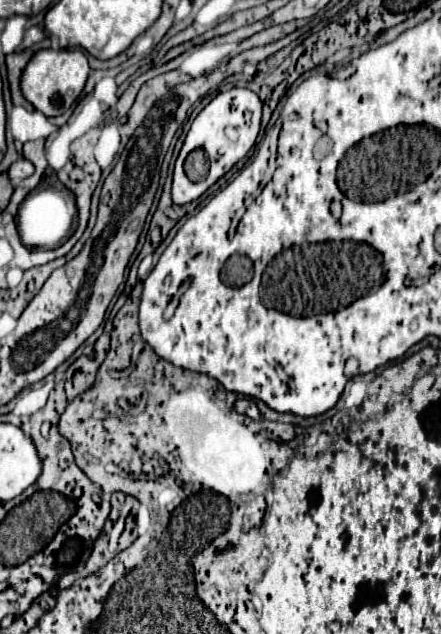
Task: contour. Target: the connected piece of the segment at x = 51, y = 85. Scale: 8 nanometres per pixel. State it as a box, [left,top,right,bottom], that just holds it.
[20,49,90,117]

